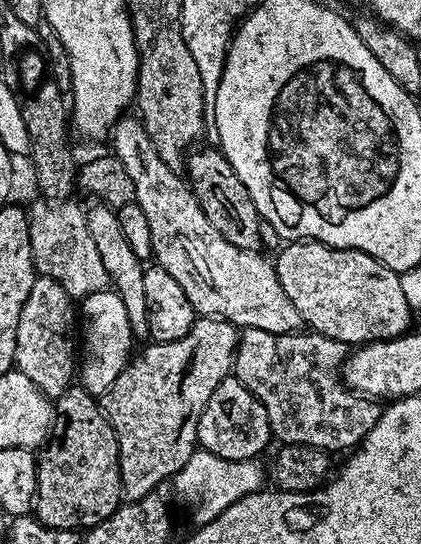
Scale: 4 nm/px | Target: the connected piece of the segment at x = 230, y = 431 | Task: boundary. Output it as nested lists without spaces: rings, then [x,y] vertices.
[[[236,377],[224,379],[215,393],[211,393],[211,401],[207,401],[203,417],[199,417],[198,444],[220,459],[253,461],[272,439],[273,430],[267,421],[267,409],[263,409],[263,405]]]

